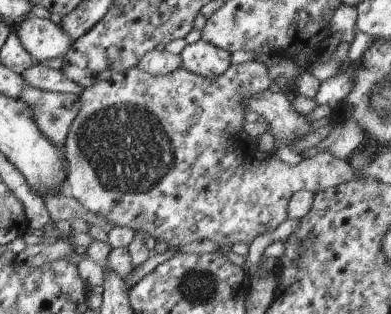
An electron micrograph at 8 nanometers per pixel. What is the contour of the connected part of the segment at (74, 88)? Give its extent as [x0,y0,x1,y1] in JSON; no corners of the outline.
[20,64,84,96]

